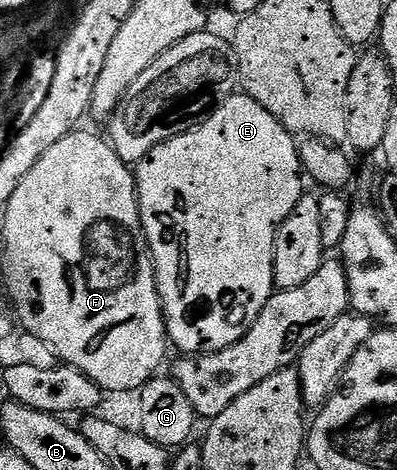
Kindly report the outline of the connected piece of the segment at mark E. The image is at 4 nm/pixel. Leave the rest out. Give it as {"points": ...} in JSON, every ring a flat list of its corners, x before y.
{"points":[[234,92,224,104,203,124,151,148,151,152,142,162,136,163,135,177,137,180,137,203,141,213,141,223,145,239,149,245,149,254,153,258,153,267,157,277,157,291,161,297,161,311,165,317,165,332,168,341,185,356,196,356,198,354,214,354,231,344,235,344,252,328,259,312,267,304,267,300,273,297,275,287,273,285,273,257,275,256,275,236,277,229,291,216,295,204,299,204,303,187,301,178,301,151,299,142,294,135,290,134,263,104,259,104,254,98,250,98,244,92]]}

